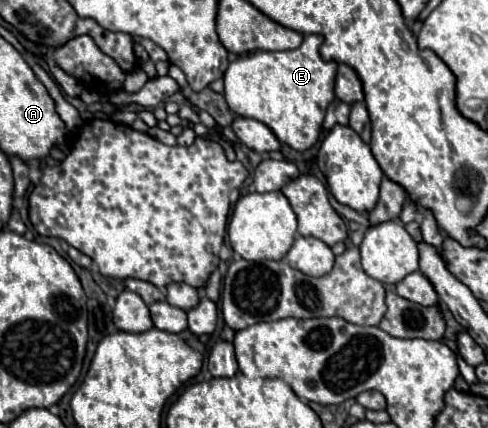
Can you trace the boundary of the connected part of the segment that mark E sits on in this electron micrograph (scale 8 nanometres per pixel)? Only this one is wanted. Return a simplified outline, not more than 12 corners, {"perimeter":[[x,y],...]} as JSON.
{"perimeter":[[322,35],[232,61],[224,97],[296,151],[334,101]]}

